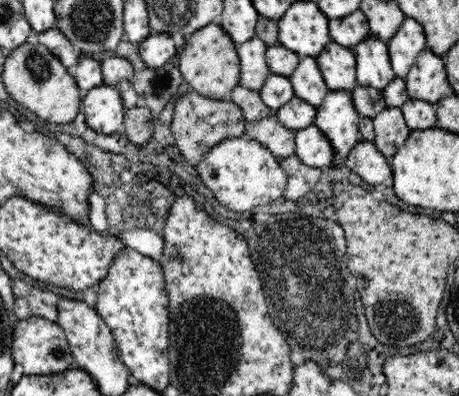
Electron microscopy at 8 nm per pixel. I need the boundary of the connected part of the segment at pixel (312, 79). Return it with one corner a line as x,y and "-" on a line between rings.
300,58
295,71
288,78
293,86
294,96
315,106
315,109
323,103
328,89
315,58

